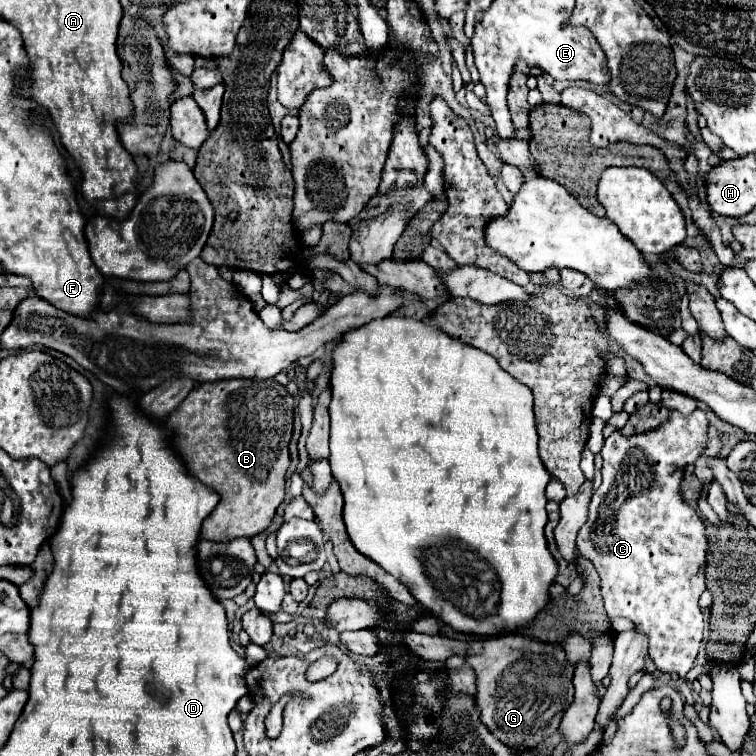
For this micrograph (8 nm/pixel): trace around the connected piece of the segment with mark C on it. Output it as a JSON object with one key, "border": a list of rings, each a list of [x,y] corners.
{"border":[[[695,409],[695,413],[691,413],[691,417],[683,417],[679,413],[671,413],[669,419],[665,421],[663,427],[653,429],[651,433],[641,433],[635,437],[625,437],[619,433],[619,429],[615,429],[611,433],[609,439],[605,439],[605,445],[601,449],[603,455],[603,483],[601,487],[593,493],[591,505],[589,505],[589,519],[587,523],[581,527],[579,535],[577,535],[577,549],[583,557],[587,557],[593,567],[599,573],[601,579],[601,595],[603,595],[603,603],[605,603],[605,611],[609,617],[627,617],[631,619],[639,631],[643,631],[649,639],[649,655],[655,661],[655,665],[663,671],[663,673],[677,673],[681,677],[687,675],[687,671],[693,667],[697,651],[699,651],[699,643],[703,637],[703,613],[699,607],[699,595],[705,591],[705,555],[707,555],[707,535],[705,535],[705,525],[701,521],[701,517],[681,499],[681,473],[683,467],[687,463],[693,463],[707,441],[707,417],[701,409]]]}

